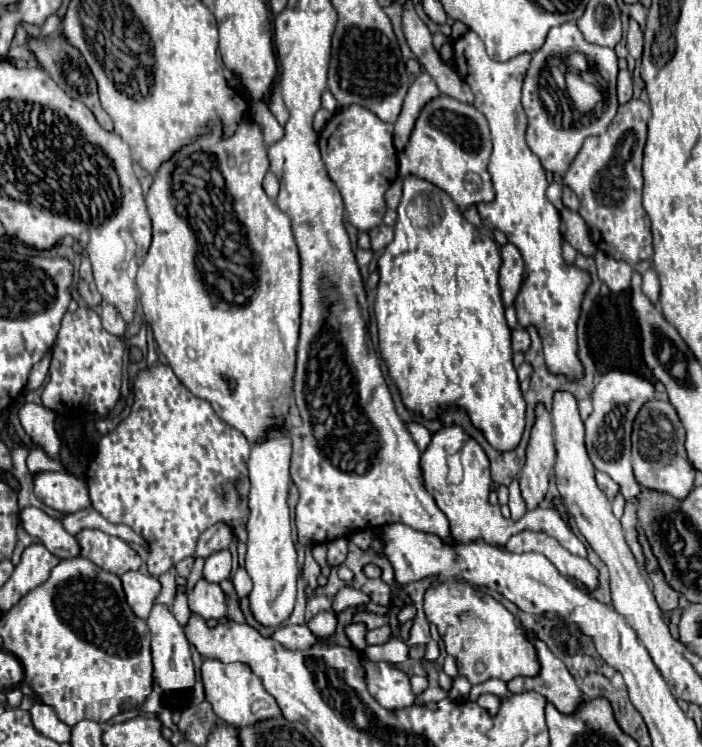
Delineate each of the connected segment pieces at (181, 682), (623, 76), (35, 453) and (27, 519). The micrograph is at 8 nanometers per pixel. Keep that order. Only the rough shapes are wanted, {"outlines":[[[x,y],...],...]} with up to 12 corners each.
{"outlines":[[[154,604],[154,682],[190,692],[196,670],[182,626],[164,604]],[[619,70],[617,98],[626,104],[632,98],[632,76]],[[40,446],[28,454],[32,474],[44,470],[66,472],[60,460],[48,458]],[[40,508],[18,510],[30,536],[64,560],[80,554],[76,538]]]}

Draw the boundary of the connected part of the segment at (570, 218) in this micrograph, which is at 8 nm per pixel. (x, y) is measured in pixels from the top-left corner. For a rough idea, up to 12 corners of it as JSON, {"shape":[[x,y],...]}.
{"shape":[[570,208],[560,210],[562,236],[580,254],[596,252],[586,222]]}

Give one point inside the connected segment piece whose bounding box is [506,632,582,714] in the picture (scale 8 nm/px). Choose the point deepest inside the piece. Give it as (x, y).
(554, 681)

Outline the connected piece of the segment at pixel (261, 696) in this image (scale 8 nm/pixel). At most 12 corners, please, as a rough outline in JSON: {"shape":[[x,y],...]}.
{"shape":[[202,660],[214,714],[230,726],[280,716],[246,664]]}

